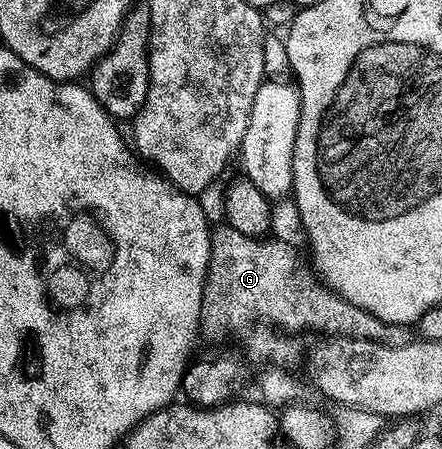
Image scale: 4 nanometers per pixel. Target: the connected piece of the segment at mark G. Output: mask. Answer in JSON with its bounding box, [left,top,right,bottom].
[202,223,412,363]

